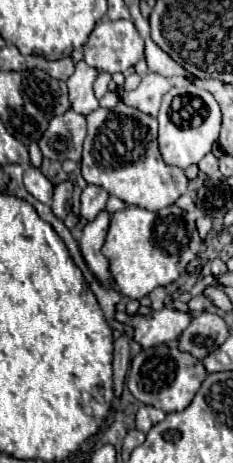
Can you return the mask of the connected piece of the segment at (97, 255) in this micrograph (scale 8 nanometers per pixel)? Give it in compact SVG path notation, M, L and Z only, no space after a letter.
M102 210L94 220L90 220L82 228L82 238L80 238L80 250L82 250L86 264L96 274L100 284L106 288L110 288L110 284L112 284L112 276L108 274L108 260L102 256L100 248L106 240L108 224L110 224L110 214L106 210Z

